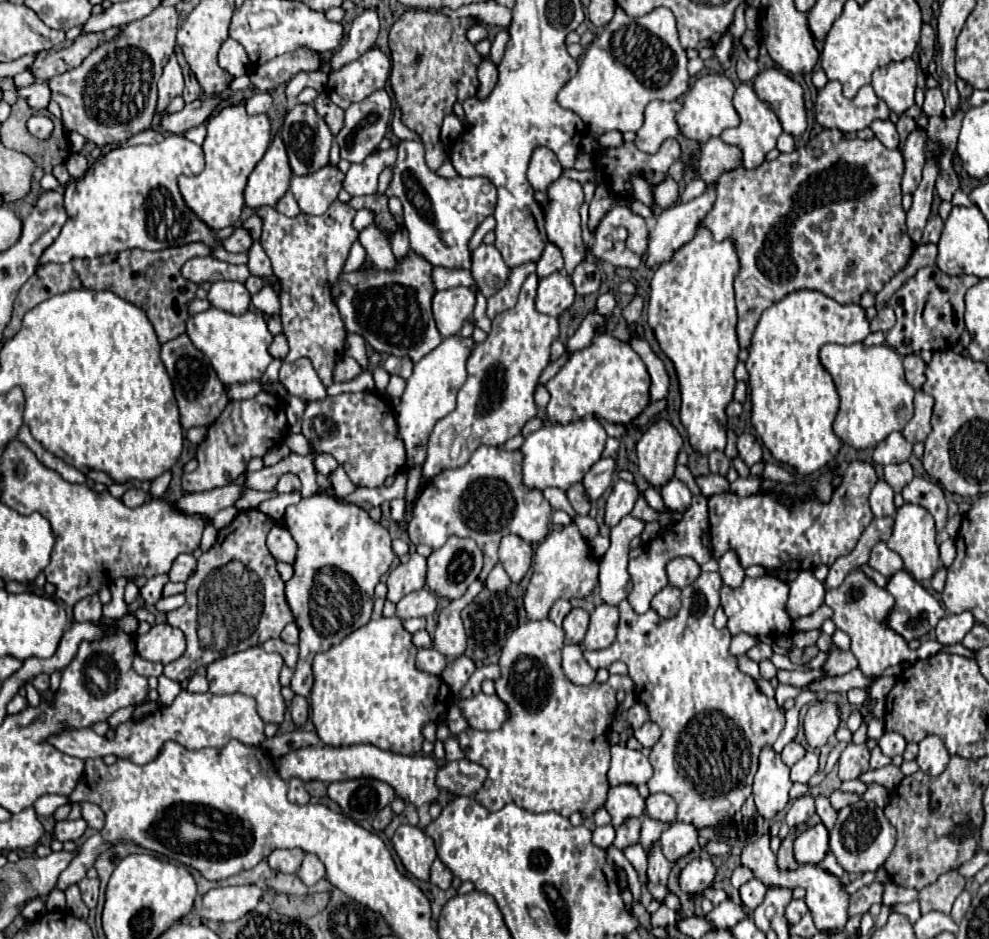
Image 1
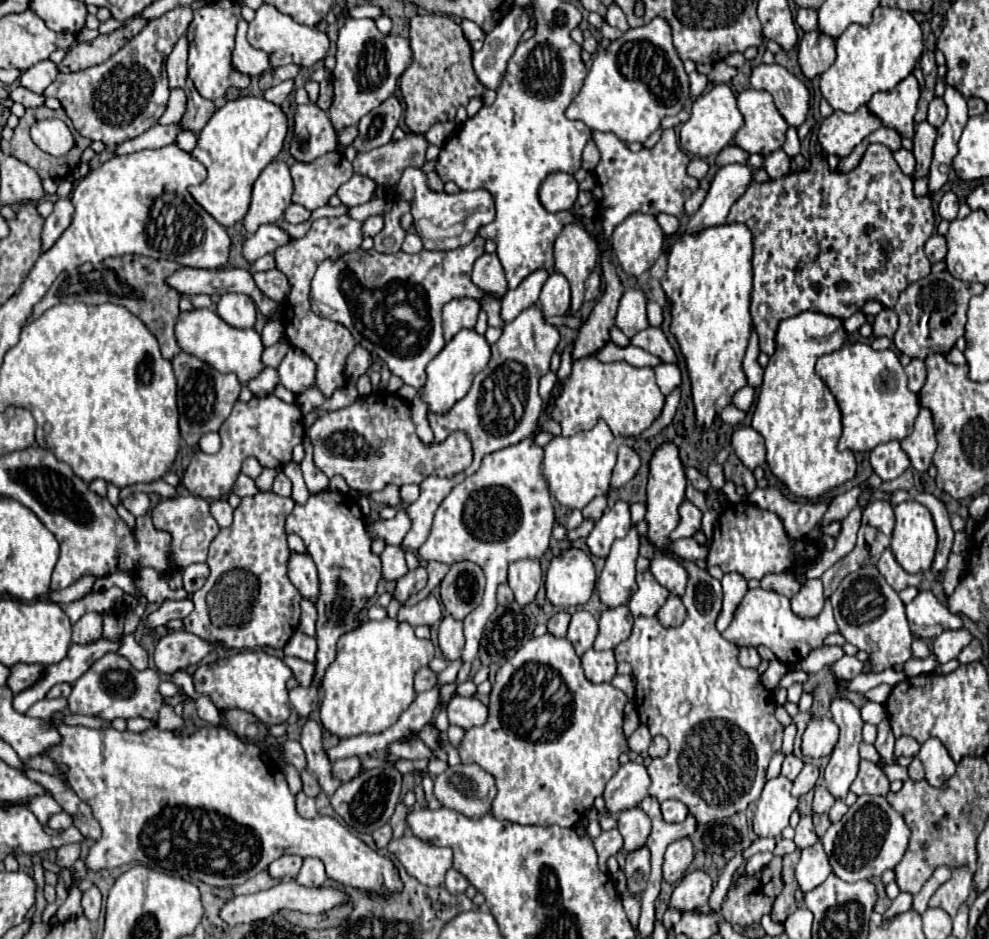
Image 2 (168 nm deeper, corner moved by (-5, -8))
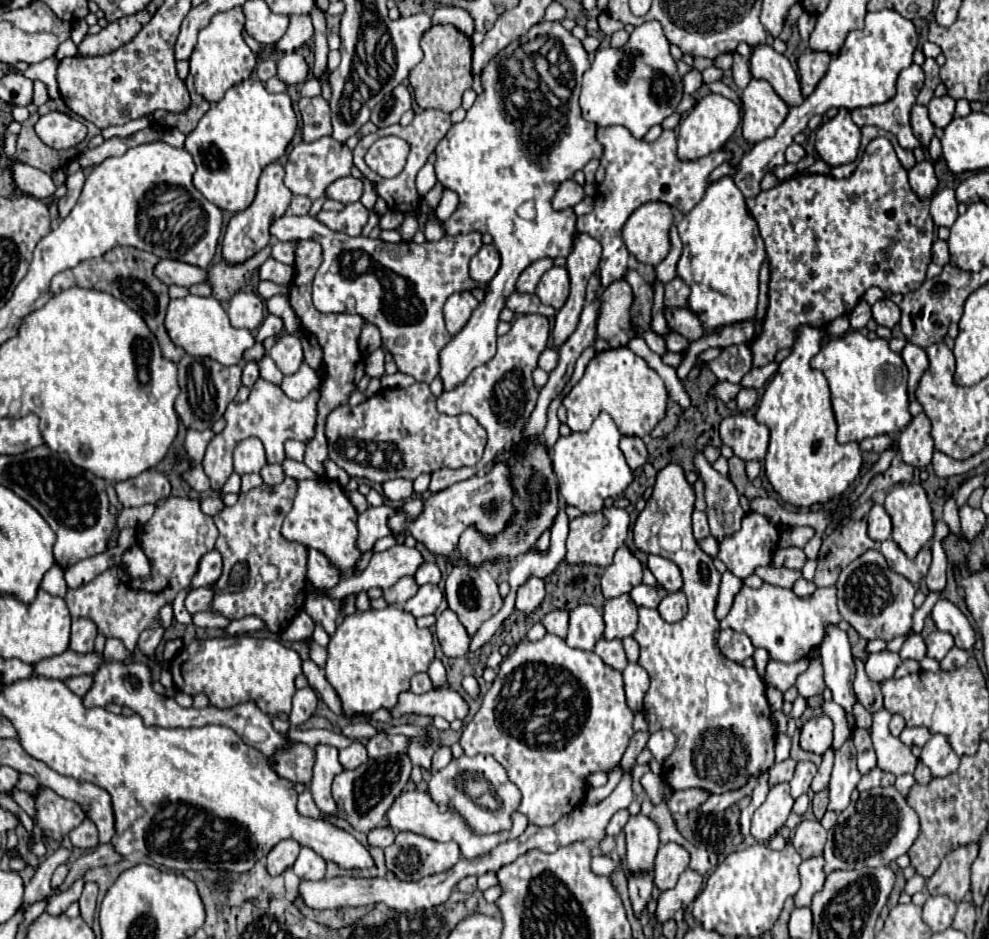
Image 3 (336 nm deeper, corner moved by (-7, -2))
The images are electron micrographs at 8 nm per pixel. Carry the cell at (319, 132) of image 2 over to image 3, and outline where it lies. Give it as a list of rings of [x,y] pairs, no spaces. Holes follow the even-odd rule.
[[[301,97],[299,111],[303,119],[303,141],[305,143],[313,143],[333,133],[329,103],[323,97],[313,97],[313,99]]]

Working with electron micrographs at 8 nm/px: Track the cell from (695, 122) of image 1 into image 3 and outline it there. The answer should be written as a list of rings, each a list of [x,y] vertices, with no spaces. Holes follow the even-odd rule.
[[[715,93],[705,95],[693,107],[693,111],[681,119],[681,125],[679,125],[679,157],[681,159],[697,159],[697,157],[705,157],[713,151],[721,149],[721,145],[735,133],[739,121],[741,121],[741,109],[735,101],[731,101],[723,95],[715,95]]]

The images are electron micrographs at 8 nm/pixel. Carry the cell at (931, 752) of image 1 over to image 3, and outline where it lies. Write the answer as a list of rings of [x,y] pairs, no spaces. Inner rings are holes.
[[[933,735],[925,743],[919,759],[931,769],[933,777],[947,777],[959,767],[959,757],[951,749],[945,735]]]

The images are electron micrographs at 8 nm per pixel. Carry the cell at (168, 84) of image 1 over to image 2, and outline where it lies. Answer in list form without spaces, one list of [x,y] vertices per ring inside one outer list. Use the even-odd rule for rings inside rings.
[[[183,35],[177,45],[173,47],[171,55],[167,57],[167,75],[169,75],[169,87],[183,87],[187,79],[187,53],[189,53],[189,41],[187,35]]]

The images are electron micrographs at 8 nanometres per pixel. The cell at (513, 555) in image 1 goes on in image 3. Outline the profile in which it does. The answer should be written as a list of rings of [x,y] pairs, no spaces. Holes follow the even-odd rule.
[[[529,577],[519,589],[517,589],[517,603],[515,607],[523,613],[533,613],[535,607],[543,601],[545,597],[545,585],[543,579],[539,577]]]

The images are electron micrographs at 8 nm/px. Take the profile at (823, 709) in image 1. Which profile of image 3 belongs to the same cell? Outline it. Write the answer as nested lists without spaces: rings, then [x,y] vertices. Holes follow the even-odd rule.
[[[827,715],[809,719],[801,729],[801,749],[823,755],[831,749],[833,741],[833,721]]]

